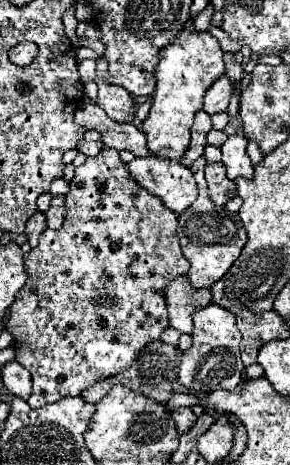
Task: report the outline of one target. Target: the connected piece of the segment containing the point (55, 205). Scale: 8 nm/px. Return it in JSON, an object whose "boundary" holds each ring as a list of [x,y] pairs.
{"boundary":[[[54,195],[50,201],[50,209],[44,215],[50,229],[60,229],[64,221],[64,195]]]}

